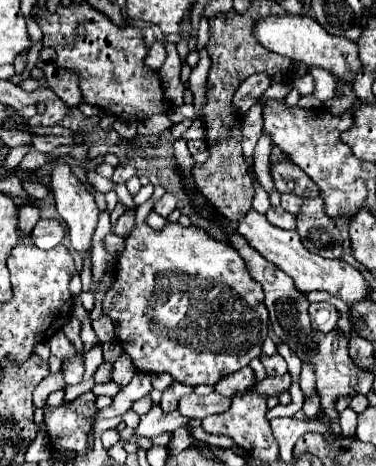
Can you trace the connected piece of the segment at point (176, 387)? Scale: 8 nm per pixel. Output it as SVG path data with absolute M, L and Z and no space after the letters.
M173 381L173 383L163 391L163 397L161 397L161 403L159 403L161 409L163 409L165 413L175 411L179 399L181 399L183 395L187 395L187 393L193 393L193 389L195 389L195 387L191 387L191 385L185 385L185 383Z

